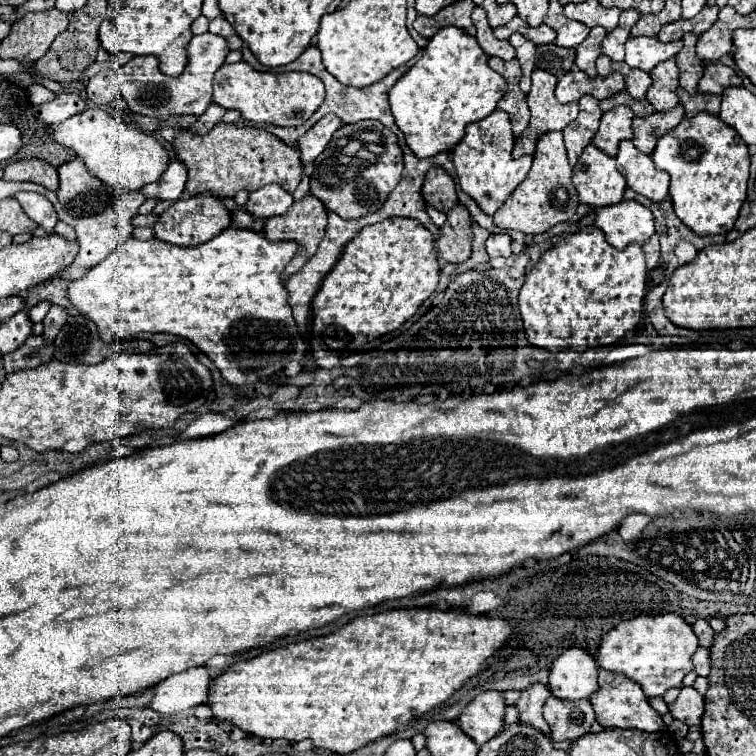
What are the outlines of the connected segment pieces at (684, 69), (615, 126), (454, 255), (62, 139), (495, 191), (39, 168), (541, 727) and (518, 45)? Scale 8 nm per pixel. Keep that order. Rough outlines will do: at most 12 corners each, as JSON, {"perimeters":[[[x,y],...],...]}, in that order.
{"perimeters":[[[696,35],[682,37],[684,47],[676,55],[680,69],[680,87],[696,93],[696,85],[704,73],[698,59]],[[616,107],[602,115],[592,145],[614,157],[632,139],[634,113]],[[464,205],[448,211],[438,255],[460,265],[472,255],[472,217]],[[94,107],[54,127],[114,189],[156,183],[170,161],[156,137]],[[508,113],[466,127],[452,151],[462,191],[486,215],[522,183]],[[22,159],[4,169],[6,181],[32,181],[58,189],[56,167]],[[534,683],[522,691],[516,703],[520,721],[534,725],[546,735],[548,723],[542,707],[552,693]],[[520,33],[508,39],[522,67],[522,93],[530,91],[536,61],[536,43]]]}

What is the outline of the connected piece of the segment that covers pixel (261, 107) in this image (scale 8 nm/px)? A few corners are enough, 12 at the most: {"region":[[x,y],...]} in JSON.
{"region":[[246,61],[214,77],[214,103],[252,123],[298,127],[324,103],[304,71]]}

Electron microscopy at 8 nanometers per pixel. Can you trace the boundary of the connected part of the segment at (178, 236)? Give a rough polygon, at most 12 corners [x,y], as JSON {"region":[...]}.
{"region":[[212,193],[178,199],[154,223],[172,245],[206,243],[230,225]]}

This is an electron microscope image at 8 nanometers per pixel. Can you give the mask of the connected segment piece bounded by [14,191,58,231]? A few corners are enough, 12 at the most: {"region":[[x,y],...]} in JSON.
{"region":[[18,191],[14,199],[40,227],[58,223],[52,203],[40,193]]}

